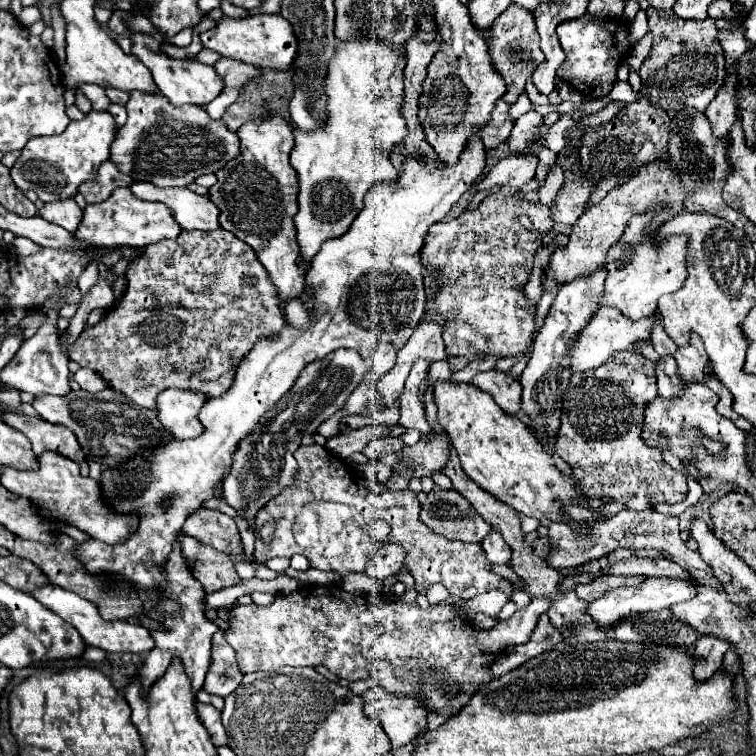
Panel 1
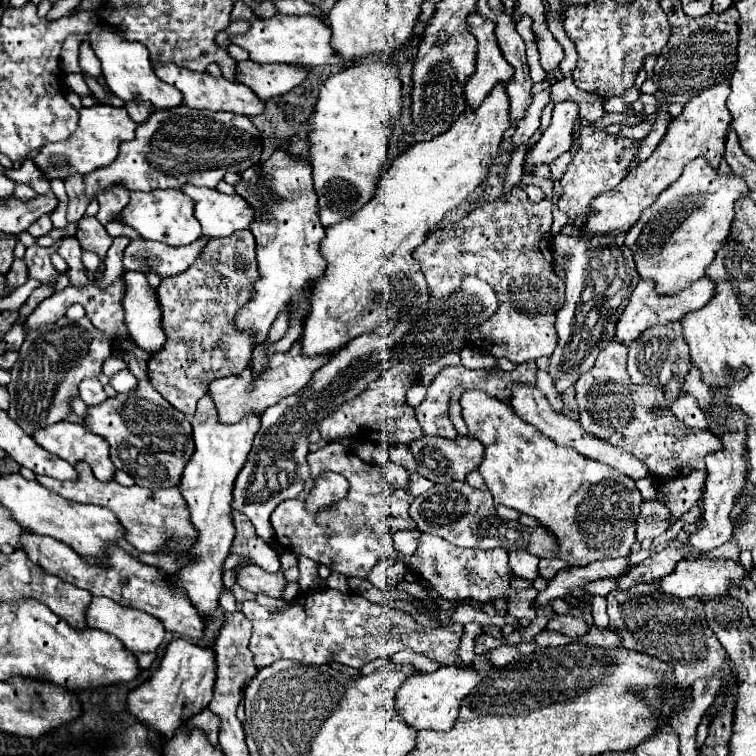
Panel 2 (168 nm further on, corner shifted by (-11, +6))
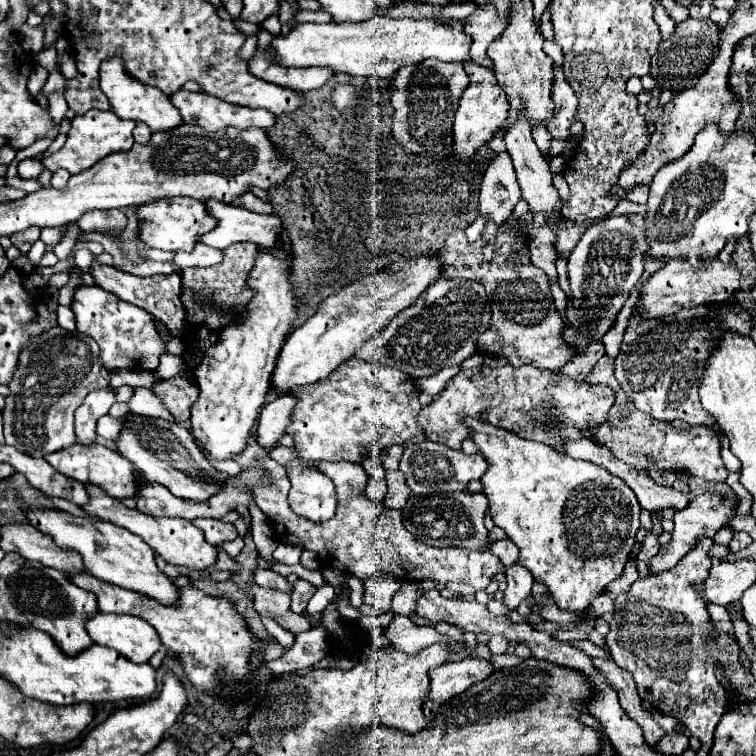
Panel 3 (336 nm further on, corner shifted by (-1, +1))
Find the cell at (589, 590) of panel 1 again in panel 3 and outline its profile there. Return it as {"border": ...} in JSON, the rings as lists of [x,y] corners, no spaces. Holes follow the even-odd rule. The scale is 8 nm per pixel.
{"border":[[[705,492],[705,494],[697,494],[689,506],[685,510],[679,510],[673,518],[675,528],[671,532],[671,540],[669,544],[659,550],[659,554],[651,560],[651,574],[659,574],[663,570],[673,568],[689,550],[693,550],[693,546],[697,546],[699,538],[713,538],[717,534],[717,530],[721,530],[723,526],[729,524],[729,518],[735,510],[737,498],[727,496],[727,494],[717,494],[717,492]]]}

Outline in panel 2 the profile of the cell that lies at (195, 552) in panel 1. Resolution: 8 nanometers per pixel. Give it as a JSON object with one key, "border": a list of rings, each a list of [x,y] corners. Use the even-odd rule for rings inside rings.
{"border":[[[255,565],[239,567],[237,575],[235,575],[235,583],[241,585],[243,589],[251,591],[251,593],[263,593],[263,595],[269,595],[269,597],[279,597],[283,587],[287,585],[281,571],[267,573],[261,567],[255,567]]]}

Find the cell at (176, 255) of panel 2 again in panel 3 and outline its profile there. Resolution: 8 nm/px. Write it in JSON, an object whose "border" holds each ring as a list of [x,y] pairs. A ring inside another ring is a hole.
{"border":[[[197,244],[193,248],[193,254],[175,254],[173,264],[177,264],[181,270],[187,266],[215,266],[223,260],[223,252],[205,244]]]}

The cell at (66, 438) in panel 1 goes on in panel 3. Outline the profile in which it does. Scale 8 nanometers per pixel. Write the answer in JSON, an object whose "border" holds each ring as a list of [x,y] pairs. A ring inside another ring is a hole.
{"border":[[[73,444],[73,446],[69,446],[69,450],[61,450],[61,454],[45,456],[45,460],[57,472],[61,472],[63,476],[73,478],[73,480],[83,482],[83,484],[101,486],[109,496],[119,498],[119,500],[135,496],[137,490],[139,490],[139,484],[143,482],[143,474],[127,458],[123,458],[119,452],[115,452],[111,448],[105,448],[105,446],[99,446],[99,444],[93,444],[93,446]]]}

